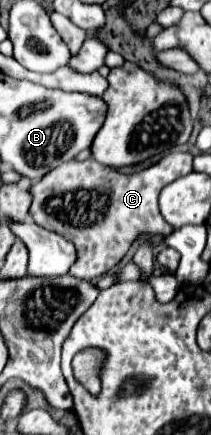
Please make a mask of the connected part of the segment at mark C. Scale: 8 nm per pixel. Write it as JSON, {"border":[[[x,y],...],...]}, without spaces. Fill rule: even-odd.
{"border":[[[171,152],[167,154],[165,158],[161,158],[157,164],[151,164],[149,168],[137,172],[137,174],[131,174],[131,176],[125,176],[121,172],[115,172],[113,168],[109,166],[103,166],[99,164],[95,158],[87,158],[85,162],[77,162],[77,160],[71,160],[67,164],[59,164],[57,168],[53,168],[51,172],[47,172],[35,186],[31,186],[31,194],[33,194],[33,204],[31,204],[31,218],[39,224],[39,226],[45,226],[47,230],[53,230],[65,238],[69,238],[75,246],[77,246],[77,262],[73,264],[73,268],[69,270],[71,276],[77,276],[81,280],[97,280],[97,276],[103,276],[107,274],[113,266],[117,266],[121,262],[121,258],[127,254],[129,246],[133,244],[133,240],[137,240],[139,236],[169,236],[173,232],[173,226],[163,218],[161,212],[159,212],[159,206],[157,206],[157,198],[159,198],[159,192],[163,186],[167,186],[169,182],[181,178],[181,176],[187,176],[189,172],[193,172],[193,156],[191,152]],[[81,196],[89,198],[89,200],[95,200],[93,196],[103,196],[105,200],[105,206],[103,206],[103,218],[101,222],[83,222],[83,218],[75,218],[75,224],[73,224],[73,218],[71,218],[71,212],[69,208],[65,208],[63,200],[67,198],[67,202],[73,200],[75,204],[75,198],[79,200],[79,204],[83,204]]]}

